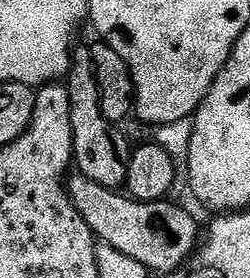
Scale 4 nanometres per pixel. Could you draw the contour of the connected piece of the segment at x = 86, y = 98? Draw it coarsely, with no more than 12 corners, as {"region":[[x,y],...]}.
{"region":[[90,51],[65,83],[78,175],[127,182],[133,144],[99,105]]}

